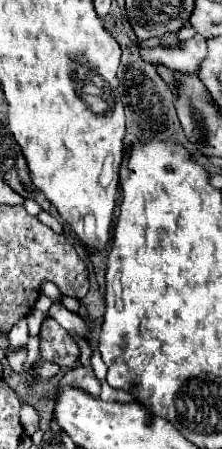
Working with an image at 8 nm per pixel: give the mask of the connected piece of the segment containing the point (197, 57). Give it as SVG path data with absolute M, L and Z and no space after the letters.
M194 35L192 39L184 41L178 49L164 49L164 47L140 47L140 57L152 65L164 65L178 71L198 73L200 63L206 57L206 39Z

